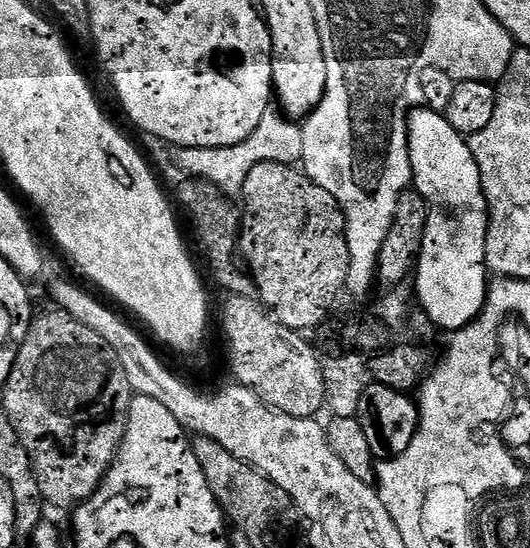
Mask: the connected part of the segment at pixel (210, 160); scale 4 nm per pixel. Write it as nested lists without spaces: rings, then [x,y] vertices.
[[[270,107],[261,117],[261,122],[253,133],[235,146],[210,147],[209,149],[183,147],[178,148],[174,154],[180,167],[187,171],[186,174],[207,179],[221,188],[229,197],[237,197],[242,194],[248,174],[257,164],[279,163],[294,166],[302,160],[303,151],[302,128],[294,120],[284,117],[278,110]]]

